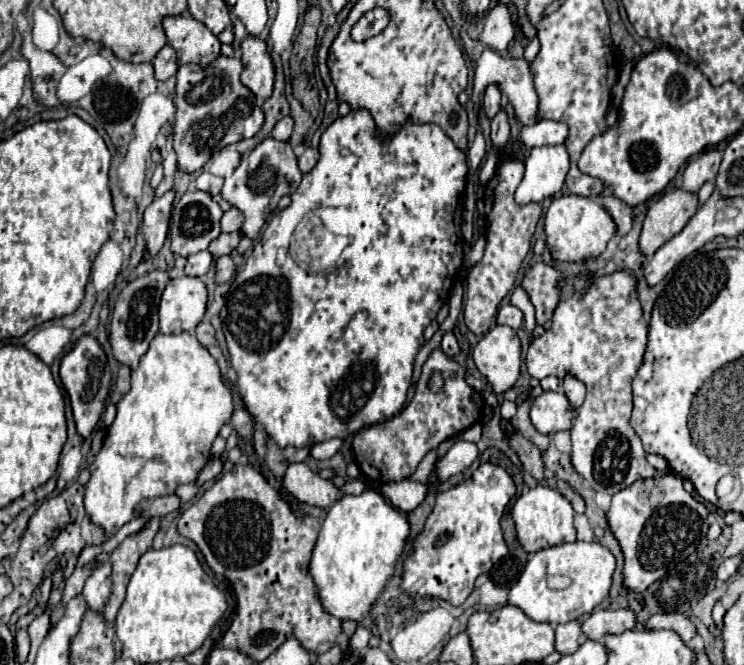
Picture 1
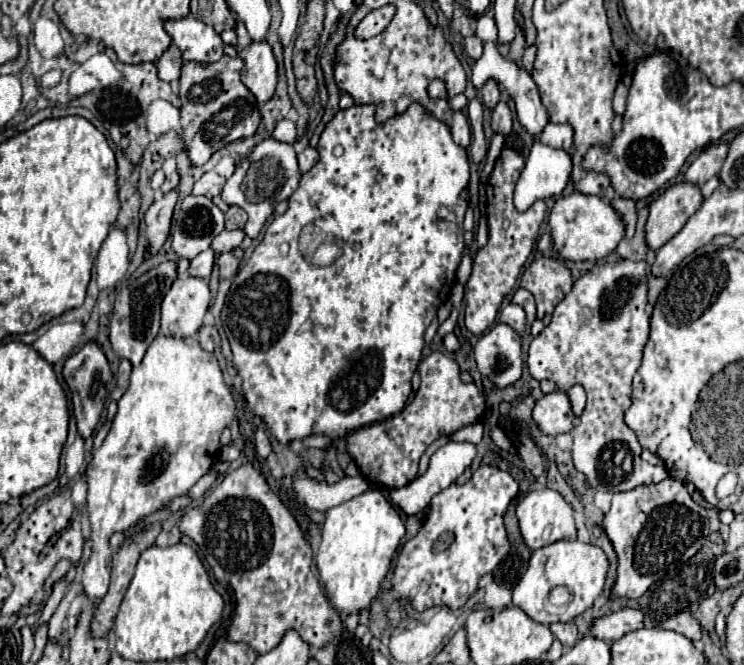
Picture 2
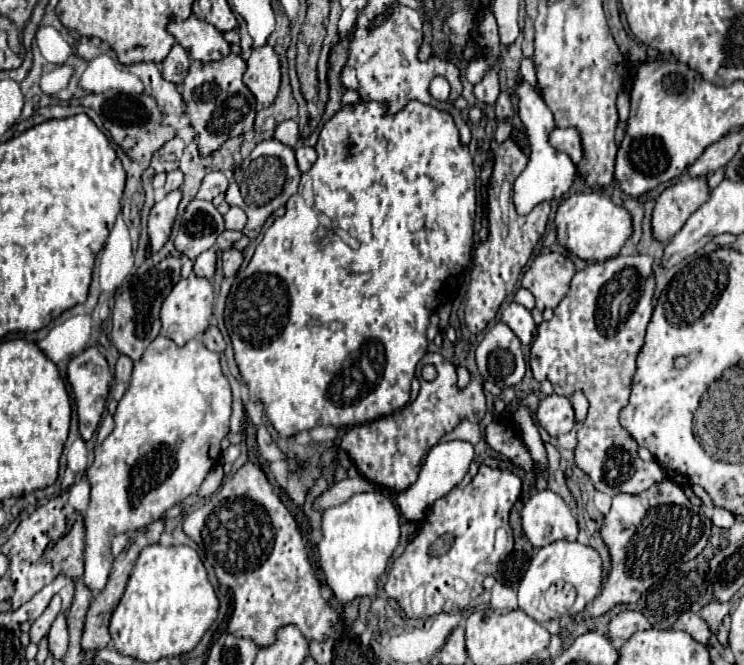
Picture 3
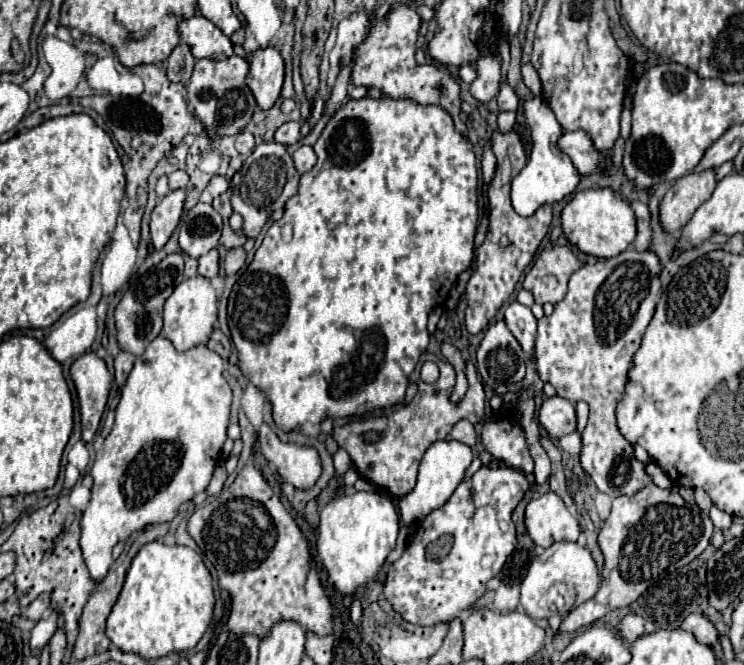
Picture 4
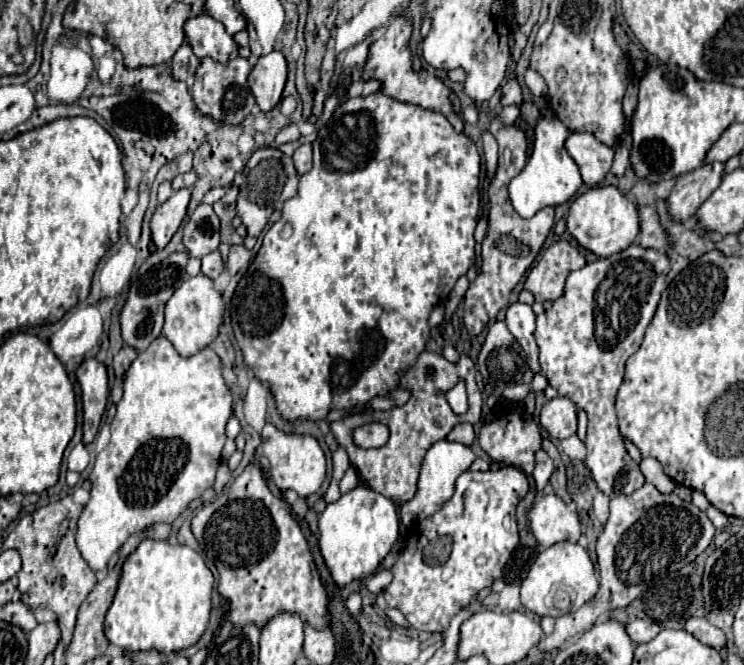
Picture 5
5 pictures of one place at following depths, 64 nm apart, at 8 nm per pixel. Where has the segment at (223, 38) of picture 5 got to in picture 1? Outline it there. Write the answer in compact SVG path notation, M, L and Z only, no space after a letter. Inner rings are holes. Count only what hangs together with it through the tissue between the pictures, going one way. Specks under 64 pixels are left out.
M186 14L166 16L162 26L180 64L198 64L206 68L220 56L220 40L196 18Z

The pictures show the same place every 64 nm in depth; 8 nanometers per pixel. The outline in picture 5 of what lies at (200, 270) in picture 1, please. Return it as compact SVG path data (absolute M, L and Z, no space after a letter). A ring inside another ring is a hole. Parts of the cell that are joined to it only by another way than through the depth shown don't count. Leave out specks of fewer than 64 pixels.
M214 250L202 258L202 274L206 274L208 278L212 278L212 280L218 278L218 274L222 270L224 270L224 262L222 262L218 250Z

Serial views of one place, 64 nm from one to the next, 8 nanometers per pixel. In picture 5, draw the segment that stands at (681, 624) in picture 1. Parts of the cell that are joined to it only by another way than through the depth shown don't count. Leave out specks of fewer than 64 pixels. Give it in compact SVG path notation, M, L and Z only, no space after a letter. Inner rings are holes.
M688 618L684 628L686 628L686 632L694 634L702 644L712 646L712 648L724 648L728 642L724 630L712 626L706 618Z

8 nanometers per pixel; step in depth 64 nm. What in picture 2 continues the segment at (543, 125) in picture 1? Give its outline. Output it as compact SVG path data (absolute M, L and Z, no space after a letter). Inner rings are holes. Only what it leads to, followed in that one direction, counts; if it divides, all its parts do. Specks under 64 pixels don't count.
M548 122L544 126L544 130L540 132L538 140L542 144L552 146L552 148L564 148L564 150L572 152L572 128L568 128L568 124L552 124L552 122Z

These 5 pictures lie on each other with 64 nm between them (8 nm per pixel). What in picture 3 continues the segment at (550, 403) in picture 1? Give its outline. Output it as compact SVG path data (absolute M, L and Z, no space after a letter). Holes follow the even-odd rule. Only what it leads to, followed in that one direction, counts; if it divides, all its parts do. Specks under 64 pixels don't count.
M550 394L550 396L542 398L542 402L536 410L536 420L552 438L570 432L576 424L570 400L566 396L558 396L558 394Z

